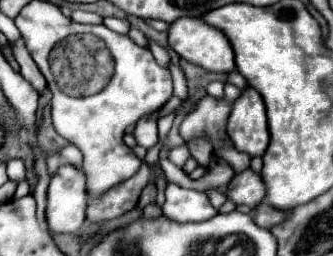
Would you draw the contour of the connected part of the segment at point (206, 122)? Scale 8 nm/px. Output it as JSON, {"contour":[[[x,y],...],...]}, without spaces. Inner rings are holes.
{"contour":[[[225,84],[225,96],[223,96],[223,98],[213,98],[213,96],[209,96],[209,94],[203,96],[203,98],[199,100],[199,104],[195,106],[195,110],[191,110],[191,112],[185,116],[185,120],[181,122],[181,126],[179,126],[179,134],[181,134],[181,138],[183,138],[185,142],[189,142],[189,140],[193,140],[193,138],[207,138],[207,140],[213,144],[213,152],[215,152],[219,158],[223,158],[223,160],[233,168],[235,174],[243,172],[243,170],[247,168],[247,162],[251,162],[251,156],[249,156],[249,154],[239,152],[239,150],[233,146],[233,142],[229,140],[227,130],[225,130],[227,118],[229,118],[229,112],[231,112],[231,106],[233,106],[233,102],[235,102],[239,96],[241,96],[241,90],[239,90],[237,86]]]}

